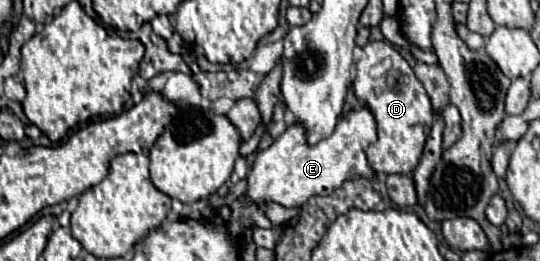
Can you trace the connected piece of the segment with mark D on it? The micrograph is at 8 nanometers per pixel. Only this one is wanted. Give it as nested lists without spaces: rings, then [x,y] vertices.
[[[370,41],[364,47],[364,59],[360,59],[356,65],[354,91],[358,101],[370,107],[378,125],[378,141],[366,149],[370,167],[376,173],[386,175],[412,173],[420,161],[432,125],[432,107],[426,89],[392,43]]]

